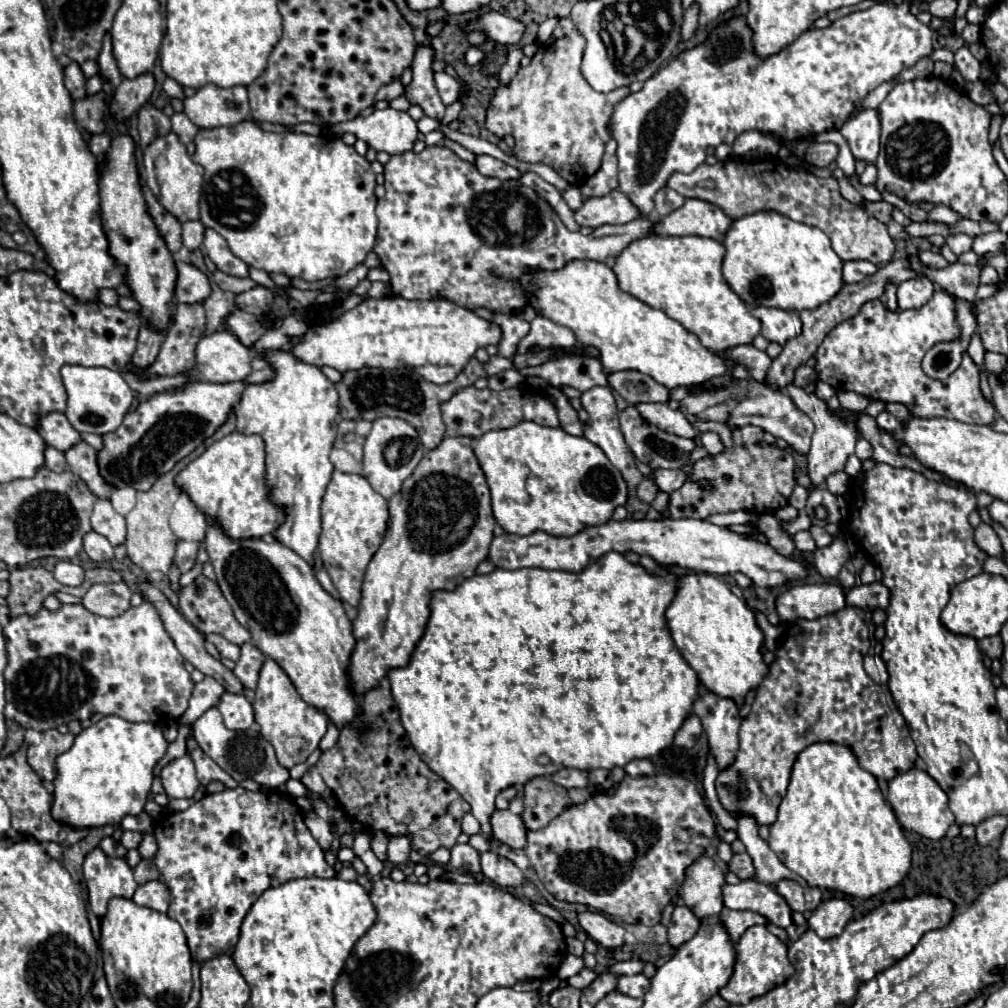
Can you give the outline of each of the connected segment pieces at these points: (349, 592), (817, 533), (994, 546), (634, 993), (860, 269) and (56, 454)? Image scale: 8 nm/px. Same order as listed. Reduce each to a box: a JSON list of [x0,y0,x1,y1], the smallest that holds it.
[[318,471,388,607],[810,525,832,547],[974,523,1002,557],[616,973,650,997],[842,261,878,283],[46,447,66,473]]

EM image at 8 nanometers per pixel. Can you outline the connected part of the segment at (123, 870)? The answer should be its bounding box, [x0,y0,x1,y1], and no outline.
[83,847,138,917]

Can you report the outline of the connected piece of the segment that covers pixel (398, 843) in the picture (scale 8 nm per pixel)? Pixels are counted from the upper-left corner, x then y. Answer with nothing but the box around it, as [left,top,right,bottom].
[388,837,410,865]

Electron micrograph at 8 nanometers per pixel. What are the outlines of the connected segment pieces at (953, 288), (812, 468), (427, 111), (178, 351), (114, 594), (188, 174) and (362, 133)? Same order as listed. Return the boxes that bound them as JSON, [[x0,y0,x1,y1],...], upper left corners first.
[[910,257,980,305],[782,385,860,487],[406,47,446,121],[140,305,204,377],[82,581,132,617],[142,131,204,223],[330,107,418,155]]

